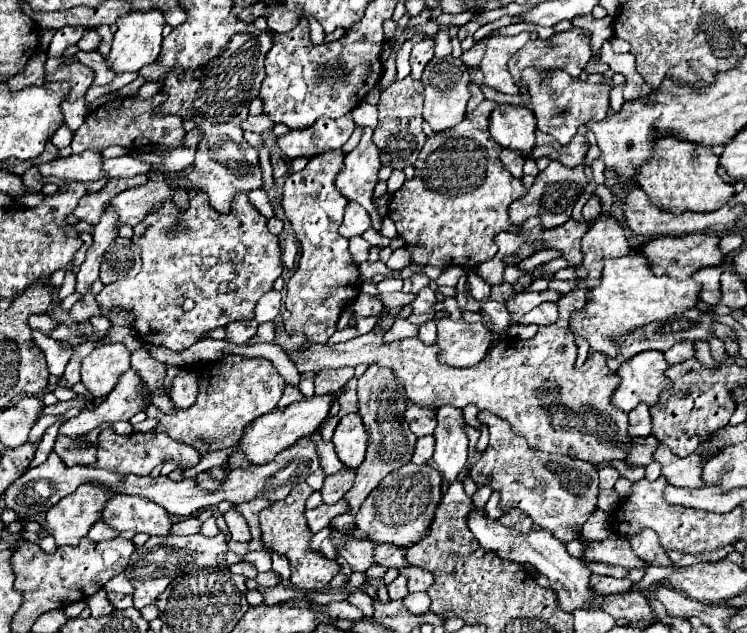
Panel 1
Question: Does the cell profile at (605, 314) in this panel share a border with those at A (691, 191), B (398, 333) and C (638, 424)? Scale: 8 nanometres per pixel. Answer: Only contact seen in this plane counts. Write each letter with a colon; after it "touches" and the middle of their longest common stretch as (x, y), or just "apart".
A: apart
B: apart
C: apart

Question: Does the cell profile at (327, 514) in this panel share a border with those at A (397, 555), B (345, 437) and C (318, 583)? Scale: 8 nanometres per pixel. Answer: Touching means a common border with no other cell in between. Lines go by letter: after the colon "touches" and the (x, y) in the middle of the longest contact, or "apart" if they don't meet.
A: apart
B: apart
C: touches (307, 523)

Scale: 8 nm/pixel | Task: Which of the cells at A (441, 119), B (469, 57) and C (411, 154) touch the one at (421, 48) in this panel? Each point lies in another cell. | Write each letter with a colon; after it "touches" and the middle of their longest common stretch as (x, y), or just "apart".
A: touches (424, 68)
B: apart
C: touches (414, 78)

